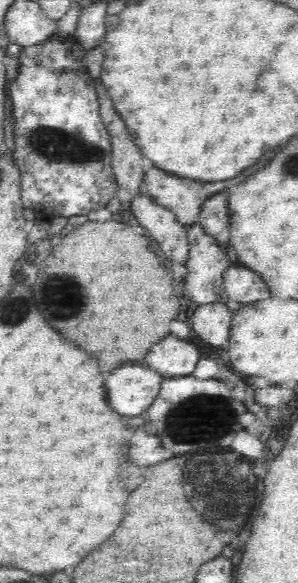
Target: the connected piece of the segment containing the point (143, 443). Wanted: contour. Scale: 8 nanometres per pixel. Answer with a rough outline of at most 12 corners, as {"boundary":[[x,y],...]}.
{"boundary":[[137,426],[129,456],[139,466],[165,460],[157,435]]}

